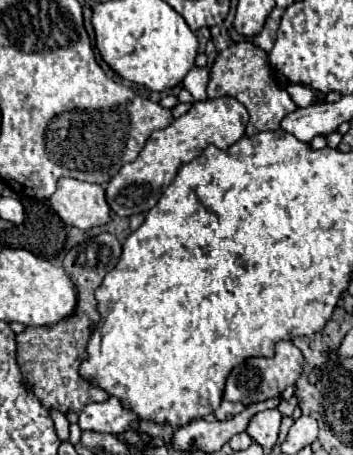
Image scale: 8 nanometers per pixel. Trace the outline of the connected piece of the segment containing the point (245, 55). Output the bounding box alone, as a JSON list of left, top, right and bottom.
[207,41,297,135]

